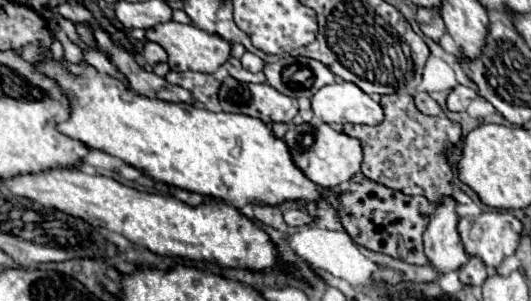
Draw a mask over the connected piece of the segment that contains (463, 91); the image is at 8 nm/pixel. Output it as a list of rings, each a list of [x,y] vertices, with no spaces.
[[[458,85],[450,95],[448,95],[448,109],[450,111],[466,111],[466,107],[470,105],[472,99],[476,99],[478,93],[470,87],[462,87]]]

